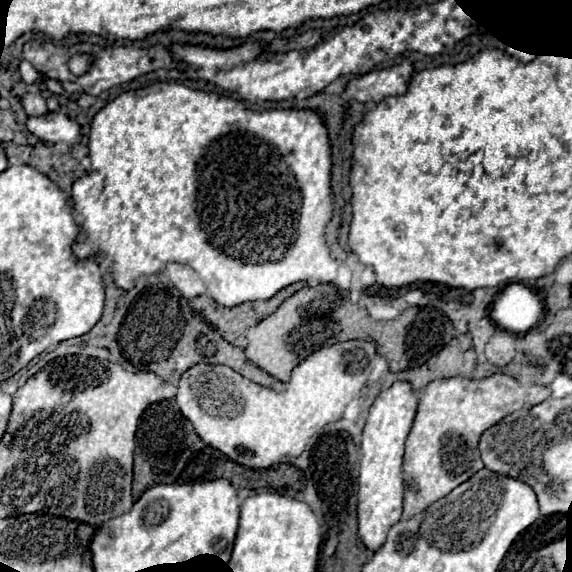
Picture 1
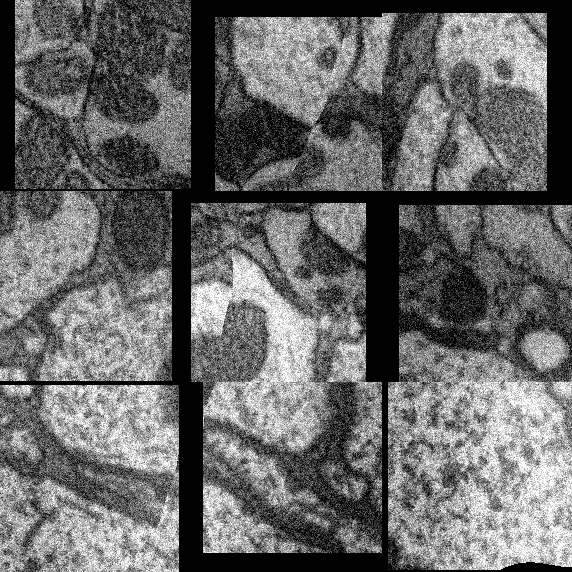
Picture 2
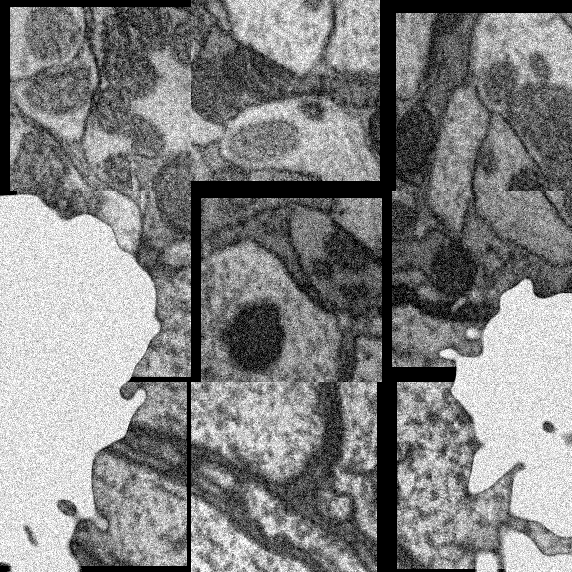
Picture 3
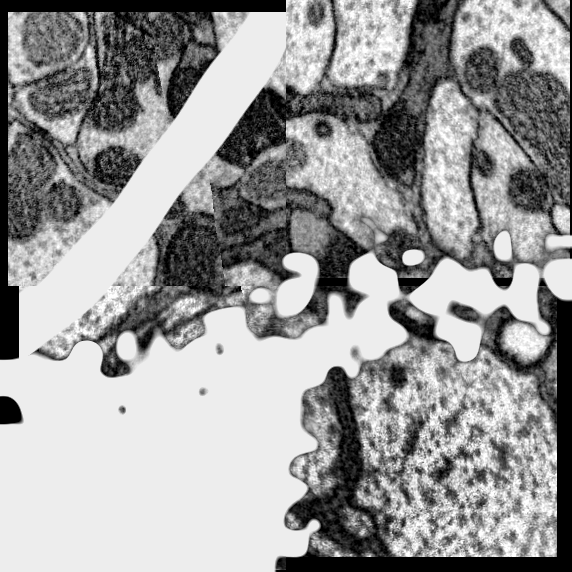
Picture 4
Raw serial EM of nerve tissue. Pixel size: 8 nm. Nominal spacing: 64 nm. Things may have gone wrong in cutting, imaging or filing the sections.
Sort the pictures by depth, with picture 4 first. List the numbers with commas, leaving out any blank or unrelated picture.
4, 3, 2, 1

